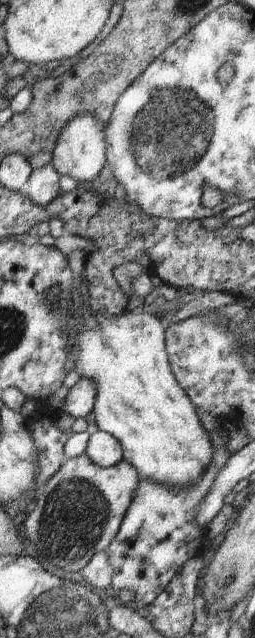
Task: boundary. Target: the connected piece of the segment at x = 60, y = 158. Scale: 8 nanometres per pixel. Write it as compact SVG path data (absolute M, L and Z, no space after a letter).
M83 113L69 119L60 130L57 142L52 148L52 165L62 176L67 174L77 182L92 182L99 178L107 163L104 124L91 113Z

